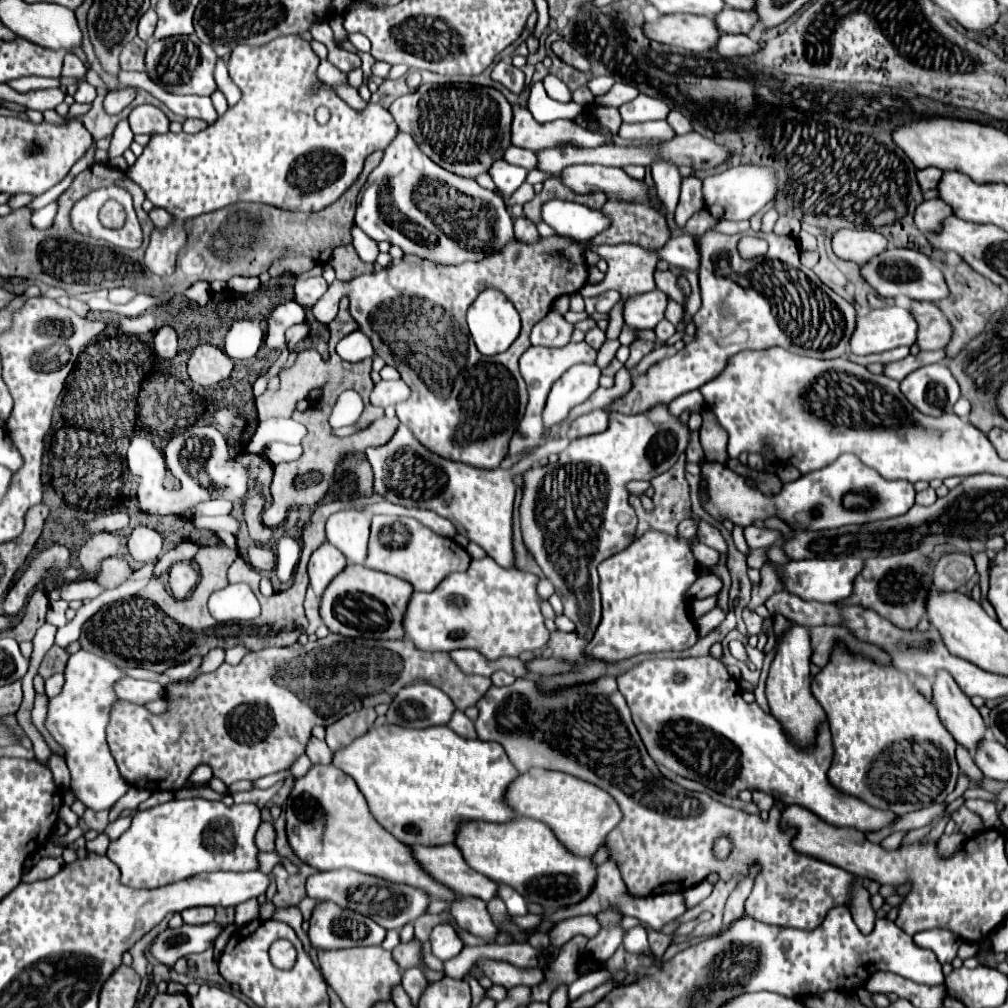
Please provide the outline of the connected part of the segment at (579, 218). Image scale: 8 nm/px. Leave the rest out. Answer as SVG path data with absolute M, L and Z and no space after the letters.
M552 199L552 201L544 203L544 207L542 207L542 219L550 227L554 227L558 235L570 237L570 239L576 239L576 241L588 241L594 235L598 235L598 233L602 233L604 229L610 227L610 219L600 209L590 209L586 205L572 203L572 201L562 201L562 199Z

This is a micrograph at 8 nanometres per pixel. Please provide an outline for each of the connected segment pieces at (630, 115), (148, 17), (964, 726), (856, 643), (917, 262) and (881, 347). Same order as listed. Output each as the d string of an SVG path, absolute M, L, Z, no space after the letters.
M638 95L634 101L624 103L620 107L622 121L630 121L630 123L666 119L668 113L670 113L670 107L666 107L666 103L662 103L660 99L650 99L648 95Z
M148 9L148 11L142 15L140 23L138 23L138 37L144 39L144 41L150 39L152 33L154 33L154 29L156 29L156 21L158 21L156 11L154 11L154 9Z
M948 671L936 673L932 681L932 699L940 721L952 733L956 743L964 745L968 751L974 751L978 741L984 739L986 723L972 705L970 697L958 689L958 683Z
M818 625L810 627L810 645L812 645L812 663L818 667L824 667L828 663L828 657L832 653L832 647L836 641L846 643L846 647L852 653L864 653L866 657L872 657L874 661L890 661L890 655L878 645L864 643L854 637L854 633L844 625Z
M888 247L886 251L874 255L864 265L860 265L860 275L880 297L906 295L916 301L938 301L948 295L948 287L942 279L940 269L926 255L912 249Z
M874 309L868 315L856 319L850 351L856 355L872 355L896 349L900 345L914 345L916 329L918 325L914 323L914 317L908 309Z

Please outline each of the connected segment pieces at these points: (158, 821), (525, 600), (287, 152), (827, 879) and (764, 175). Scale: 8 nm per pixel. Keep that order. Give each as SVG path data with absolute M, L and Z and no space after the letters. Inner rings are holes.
M202 798L173 799L168 803L156 805L146 811L136 811L132 825L116 841L110 843L106 855L120 869L120 883L132 889L154 889L184 881L206 871L252 871L256 869L258 849L254 845L254 833L260 825L260 809L252 803L226 807Z
M490 557L472 561L468 571L448 575L434 591L412 593L402 619L404 633L422 651L476 649L486 659L536 651L548 643L550 635L540 613L536 583L536 575L504 569Z
M286 35L284 39L274 39L262 47L236 45L228 59L228 73L242 89L240 103L228 109L202 133L188 135L184 131L168 131L164 135L152 135L144 153L126 171L126 175L144 189L146 197L156 207L162 207L172 215L172 221L164 229L154 227L154 233L150 235L150 245L144 255L149 271L160 277L174 273L178 253L188 239L186 221L240 201L266 203L288 211L320 211L338 201L340 195L358 179L364 159L372 151L386 149L392 143L394 135L398 135L398 127L384 107L370 103L368 109L360 113L350 109L334 91L326 87L316 89L320 85L316 76L319 63L320 57L312 51L310 41L304 41L298 35ZM320 105L328 107L332 113L326 125L318 125L314 119L314 111Z
M602 677L596 683L572 687L562 691L560 695L554 693L548 697L536 689L534 681L516 679L508 687L492 685L476 703L476 707L480 711L480 717L476 719L478 737L482 741L500 743L506 749L512 765L520 773L528 771L530 767L570 773L578 779L594 783L596 787L608 791L614 797L614 801L622 809L622 821L610 831L602 845L608 849L608 857L618 865L622 881L632 895L646 897L662 891L684 891L704 881L710 873L718 873L724 881L730 881L736 875L752 877L754 889L750 893L750 907L744 907L746 913L770 925L796 927L804 931L816 929L824 921L830 907L848 903L848 891L852 887L854 877L840 867L796 853L790 847L794 829L782 831L780 811L776 807L770 809L768 821L762 821L760 815L748 815L740 809L712 799L706 793L686 791L684 787L668 781L648 755L632 723L630 709L612 677ZM722 835L730 837L730 843L736 847L736 851L730 851L730 863L718 863L718 859L714 857L714 843ZM750 865L758 865L760 873L752 875Z
M738 165L730 167L724 173L706 177L702 181L702 195L704 195L704 209L716 221L744 221L764 209L776 195L776 173L768 167L756 165Z

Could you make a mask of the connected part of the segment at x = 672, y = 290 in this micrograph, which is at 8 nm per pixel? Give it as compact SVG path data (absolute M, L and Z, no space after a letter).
M654 271L654 277L656 277L656 287L660 291L664 291L670 299L678 301L680 305L684 305L684 295L680 291L680 287L676 285L676 277L670 273L670 271Z

